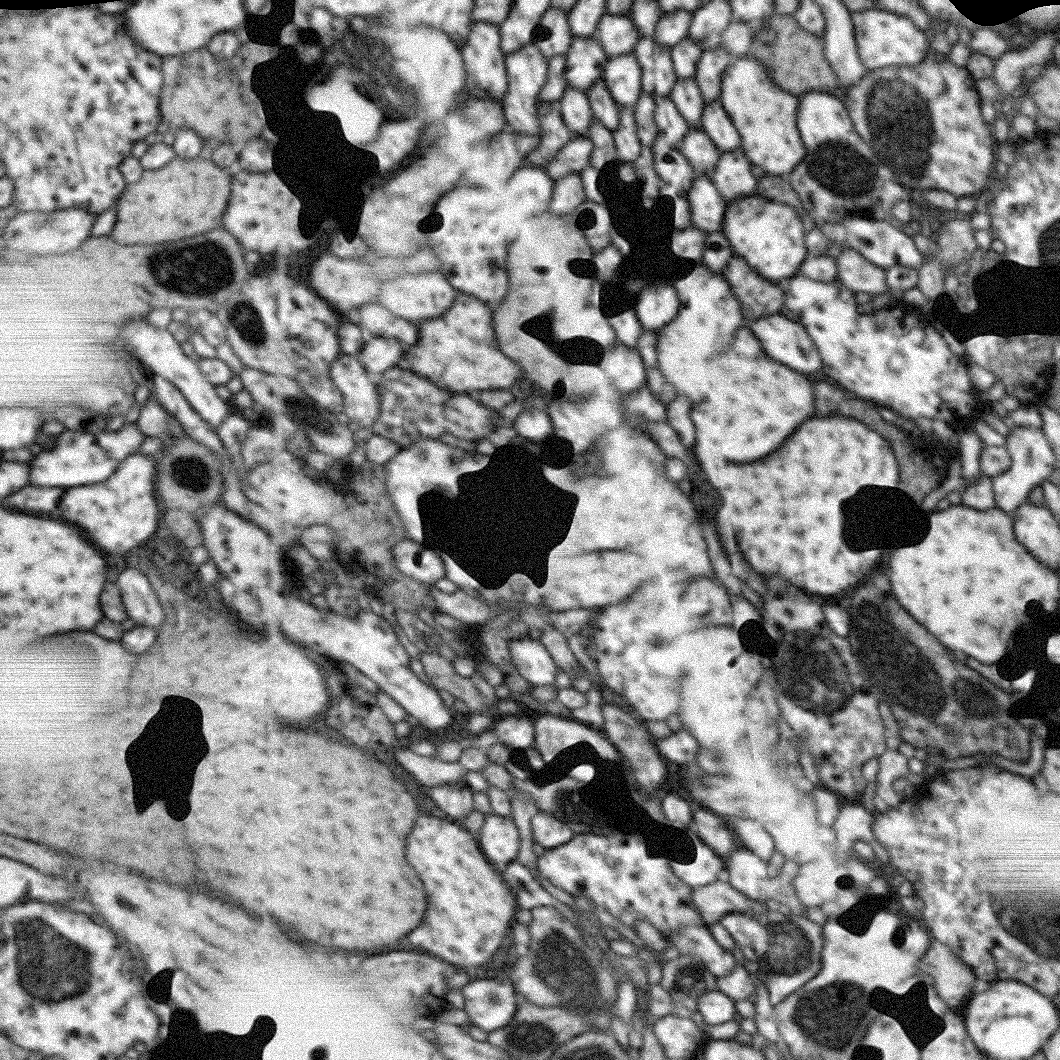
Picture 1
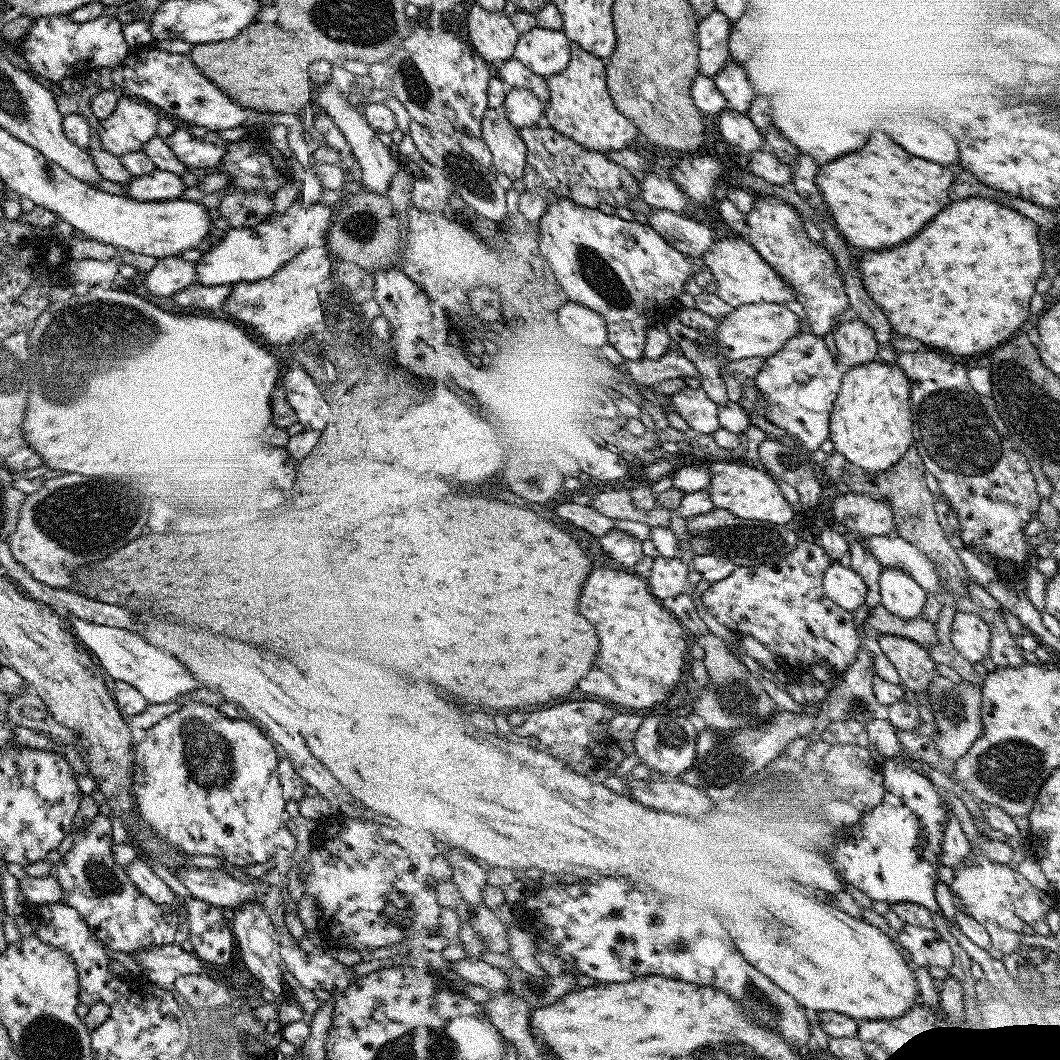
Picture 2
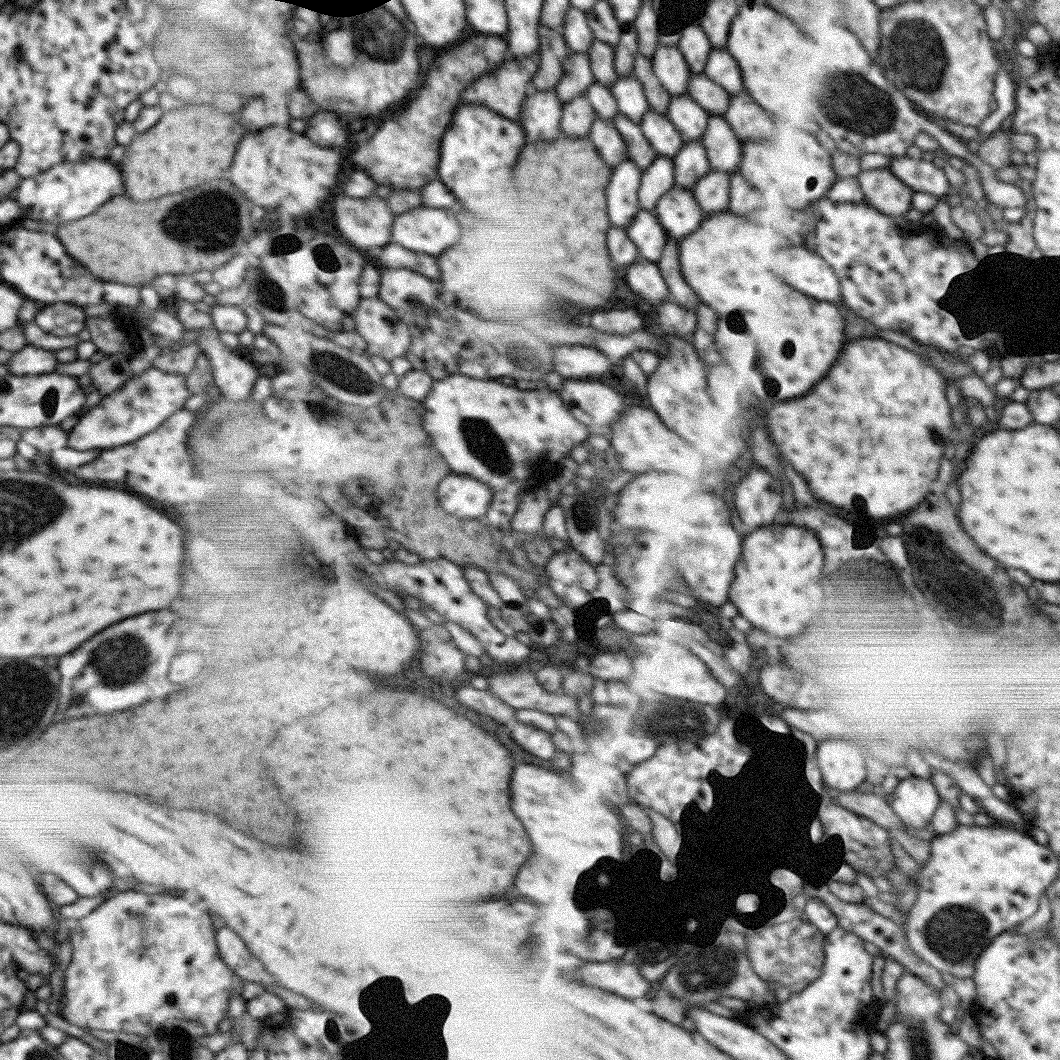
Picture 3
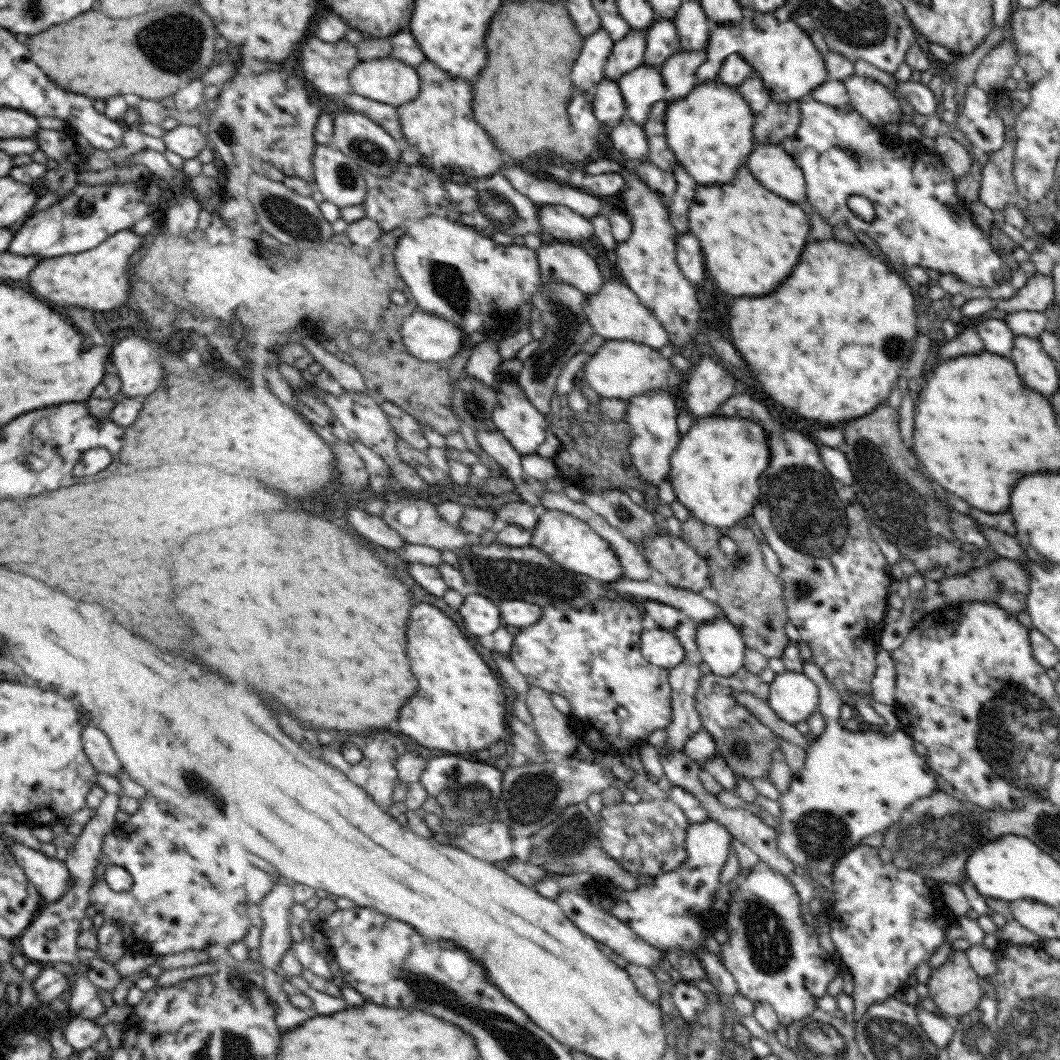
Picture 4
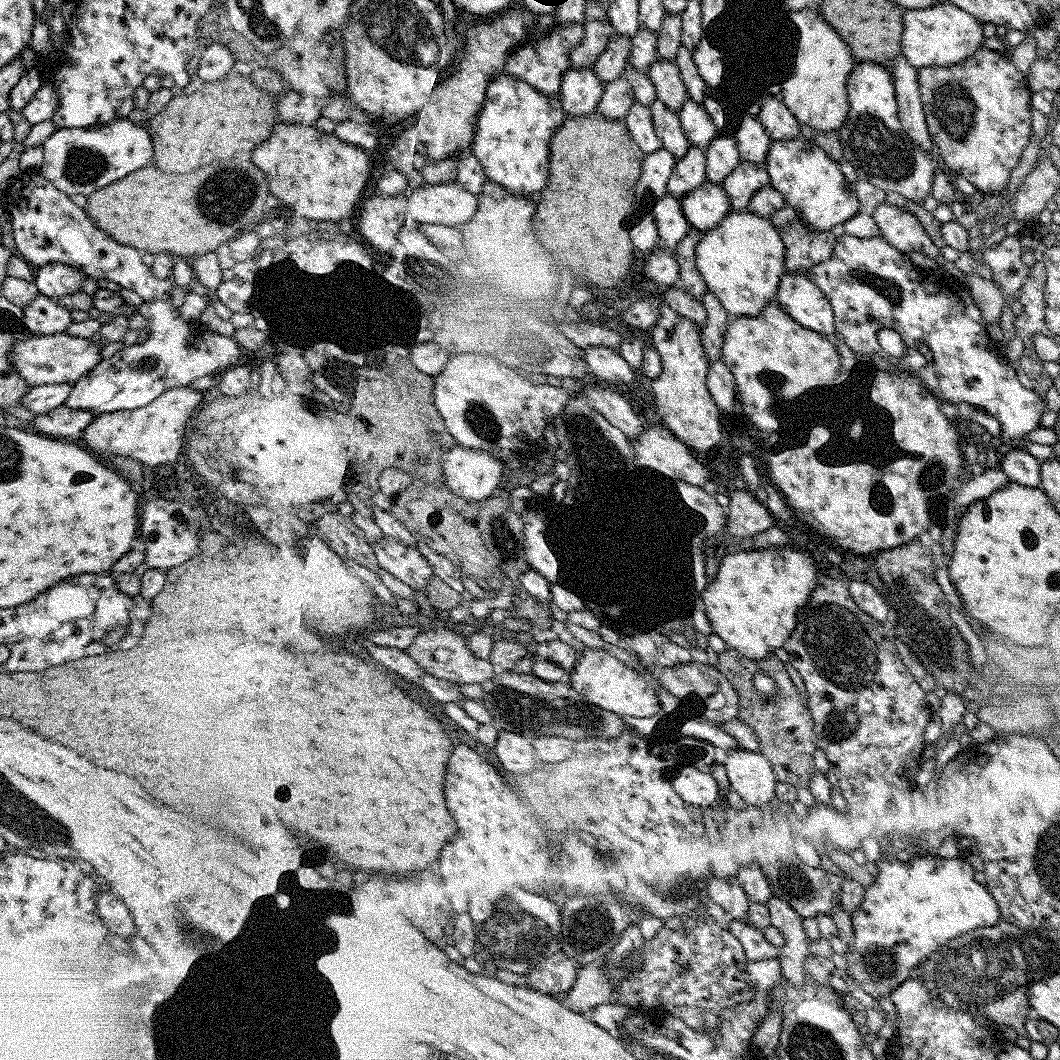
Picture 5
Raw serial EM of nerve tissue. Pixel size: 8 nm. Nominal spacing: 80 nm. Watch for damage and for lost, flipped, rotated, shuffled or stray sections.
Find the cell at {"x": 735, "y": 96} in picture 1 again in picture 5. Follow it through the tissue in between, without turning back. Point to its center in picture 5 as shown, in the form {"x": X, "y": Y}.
{"x": 816, "y": 63}

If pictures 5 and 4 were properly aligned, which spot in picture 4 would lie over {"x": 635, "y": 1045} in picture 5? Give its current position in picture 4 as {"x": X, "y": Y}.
{"x": 579, "y": 913}

